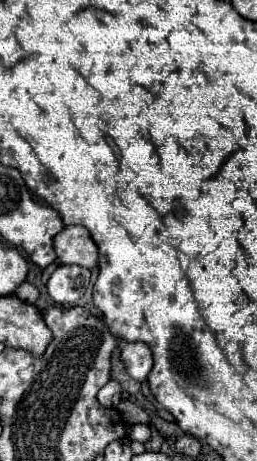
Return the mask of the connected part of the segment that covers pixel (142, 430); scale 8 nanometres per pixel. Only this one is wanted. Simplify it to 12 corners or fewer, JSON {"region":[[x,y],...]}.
{"region":[[146,424],[130,428],[130,440],[146,444],[152,432]]}

